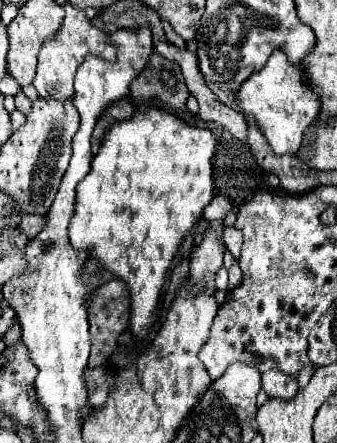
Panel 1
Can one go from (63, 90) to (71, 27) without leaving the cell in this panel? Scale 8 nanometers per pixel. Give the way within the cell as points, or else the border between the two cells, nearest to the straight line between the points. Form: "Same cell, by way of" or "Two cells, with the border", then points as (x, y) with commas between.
Same cell, by way of (64, 33)

